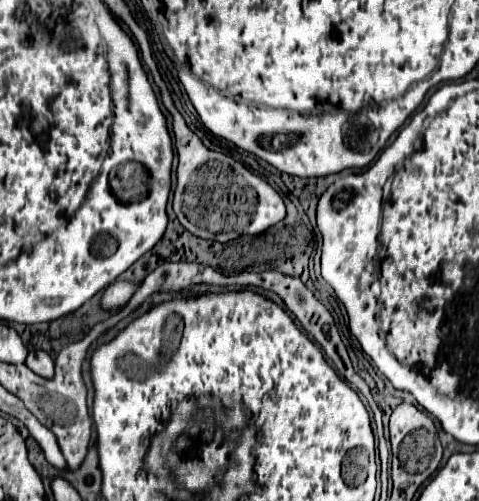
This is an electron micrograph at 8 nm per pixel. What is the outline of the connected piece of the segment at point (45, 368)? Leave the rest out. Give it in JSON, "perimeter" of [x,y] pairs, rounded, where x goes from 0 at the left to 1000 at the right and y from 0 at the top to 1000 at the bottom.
{"perimeter":[[[65,701],[52,725],[69,745],[77,745],[94,756],[106,756],[115,749],[115,725],[94,701]]]}

